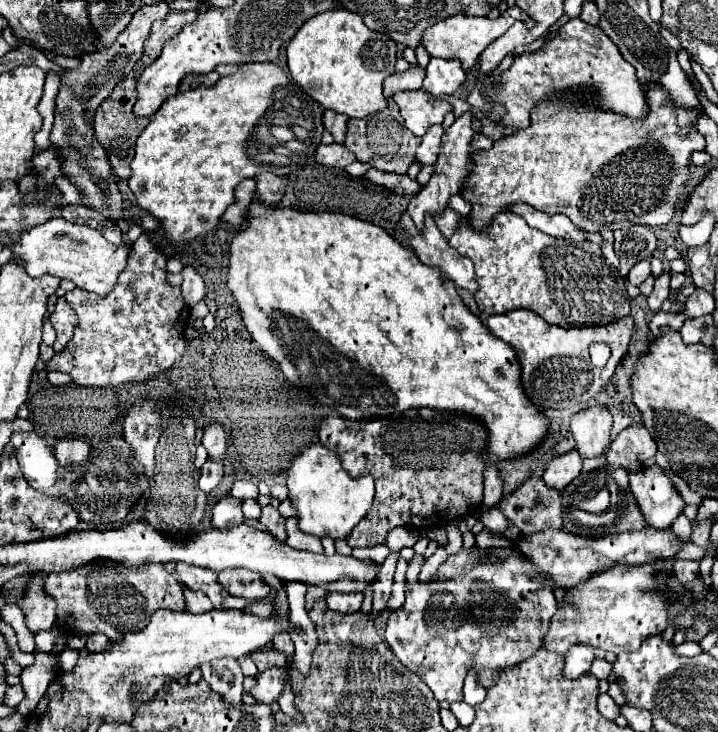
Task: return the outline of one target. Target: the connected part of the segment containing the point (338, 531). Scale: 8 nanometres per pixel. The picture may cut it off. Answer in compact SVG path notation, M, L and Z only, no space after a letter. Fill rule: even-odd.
M313 443L297 455L287 471L289 499L295 507L299 529L311 535L329 535L331 539L345 539L349 531L365 517L373 503L373 479L369 475L353 479L341 465L335 451L323 443Z

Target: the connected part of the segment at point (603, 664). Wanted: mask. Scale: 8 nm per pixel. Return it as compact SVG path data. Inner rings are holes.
M597 659L591 667L591 673L597 677L597 679L607 679L611 675L611 663L605 661L605 659Z

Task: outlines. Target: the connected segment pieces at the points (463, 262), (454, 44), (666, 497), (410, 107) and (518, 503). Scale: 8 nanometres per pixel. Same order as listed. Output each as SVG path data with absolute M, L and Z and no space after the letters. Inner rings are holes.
M405 211L399 219L399 227L407 233L411 249L415 251L421 263L441 267L441 271L457 285L457 289L465 287L471 293L477 291L473 263L467 257L457 255L457 251L449 247L447 239L441 235L431 215L425 215L423 229L417 229L409 213Z
M509 7L507 11L503 11L497 19L489 19L489 17L465 17L465 15L453 15L441 23L435 23L433 27L425 29L423 35L423 45L429 51L431 57L443 57L443 59L459 59L463 69L469 73L473 69L477 69L479 65L479 57L481 53L487 49L489 43L493 43L497 37L501 37L515 21L523 21L527 29L535 27L533 19L529 15L525 15L519 7Z
M659 465L641 467L639 471L629 475L629 481L631 491L649 527L653 529L671 527L673 521L683 513L685 501Z
M399 91L393 99L399 105L405 127L419 137L425 135L431 125L443 123L445 113L453 111L451 103L431 99L425 91Z
M539 477L527 479L515 493L503 497L497 507L523 535L561 527L561 495L545 487Z

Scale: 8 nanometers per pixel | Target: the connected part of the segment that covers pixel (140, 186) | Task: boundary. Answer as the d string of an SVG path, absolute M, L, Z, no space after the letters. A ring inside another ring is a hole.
M245 63L245 65L239 65L239 67L241 67L243 71L239 71L239 73L235 73L235 75L229 75L229 77L221 77L213 87L197 87L197 89L193 89L193 91L185 91L185 93L177 93L177 95L169 97L169 99L159 107L159 111L151 117L151 123L149 123L149 125L141 131L141 135L137 137L135 157L133 157L133 161L131 161L133 175L129 177L129 187L131 187L131 191L133 191L133 195L135 195L137 203L139 203L139 207L141 207L141 209L147 209L149 213L153 213L153 215L163 223L163 229L165 229L167 237L171 237L171 239L177 241L177 243L185 243L187 239L195 239L195 237L199 237L199 235L207 235L213 227L217 227L219 217L221 217L221 215L225 213L225 209L233 203L233 191L235 191L235 187L237 187L243 179L251 179L251 177L255 177L255 175L261 173L261 171L269 171L269 173L279 175L279 177L289 175L291 171L297 171L297 169L303 167L309 159L313 159L315 149L317 149L317 145L321 143L321 133L323 133L323 121L321 121L321 119L323 119L323 109L321 109L321 105L319 105L317 101L313 101L305 91L301 91L301 87L297 87L297 85L291 81L291 77L283 75L283 69L281 69L279 65L275 65L275 63ZM279 99L285 101L283 111L287 111L287 107L291 107L291 109L289 109L289 115L299 117L299 125L297 125L297 121L293 121L293 119L285 119L285 115L279 117L279 115L275 115L275 113L269 113L269 115L267 115L267 121L271 123L271 127L269 127L269 129L261 129L259 125L261 125L265 113L267 113L271 107L273 107L271 111L275 111L277 105L279 105Z

